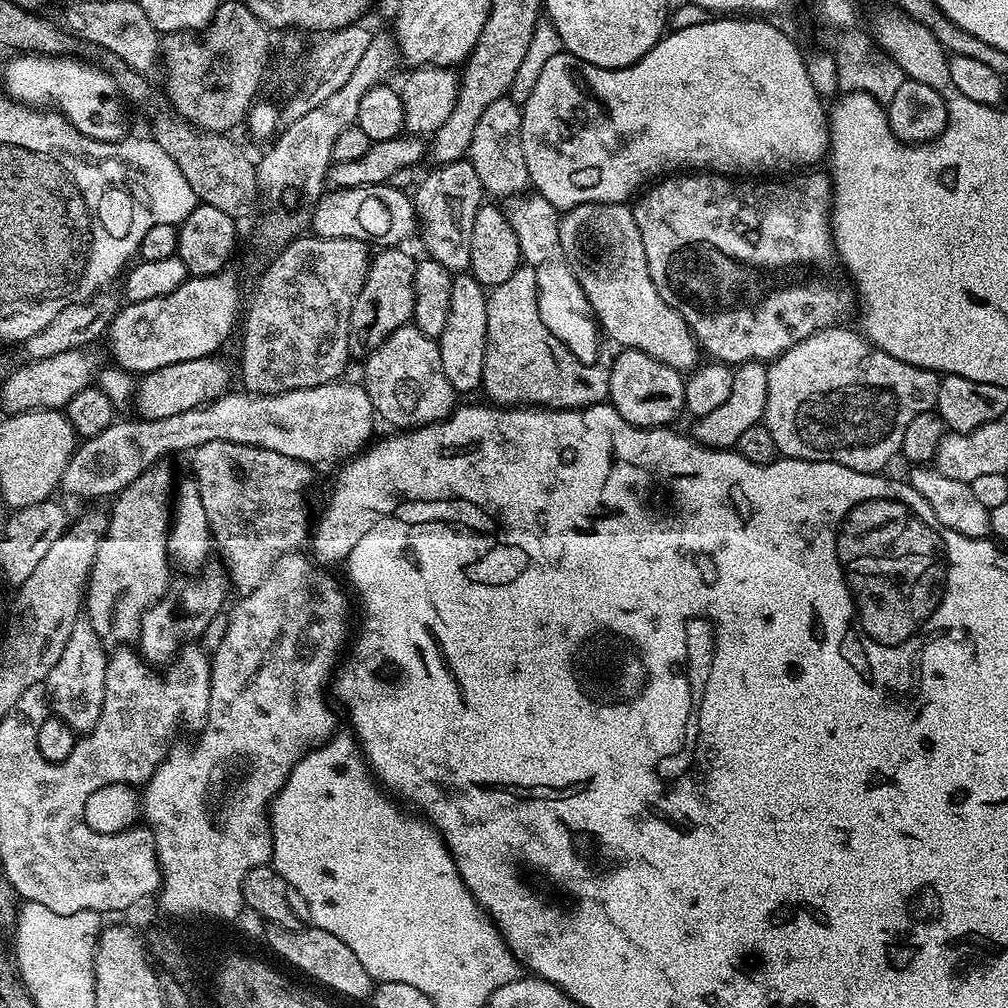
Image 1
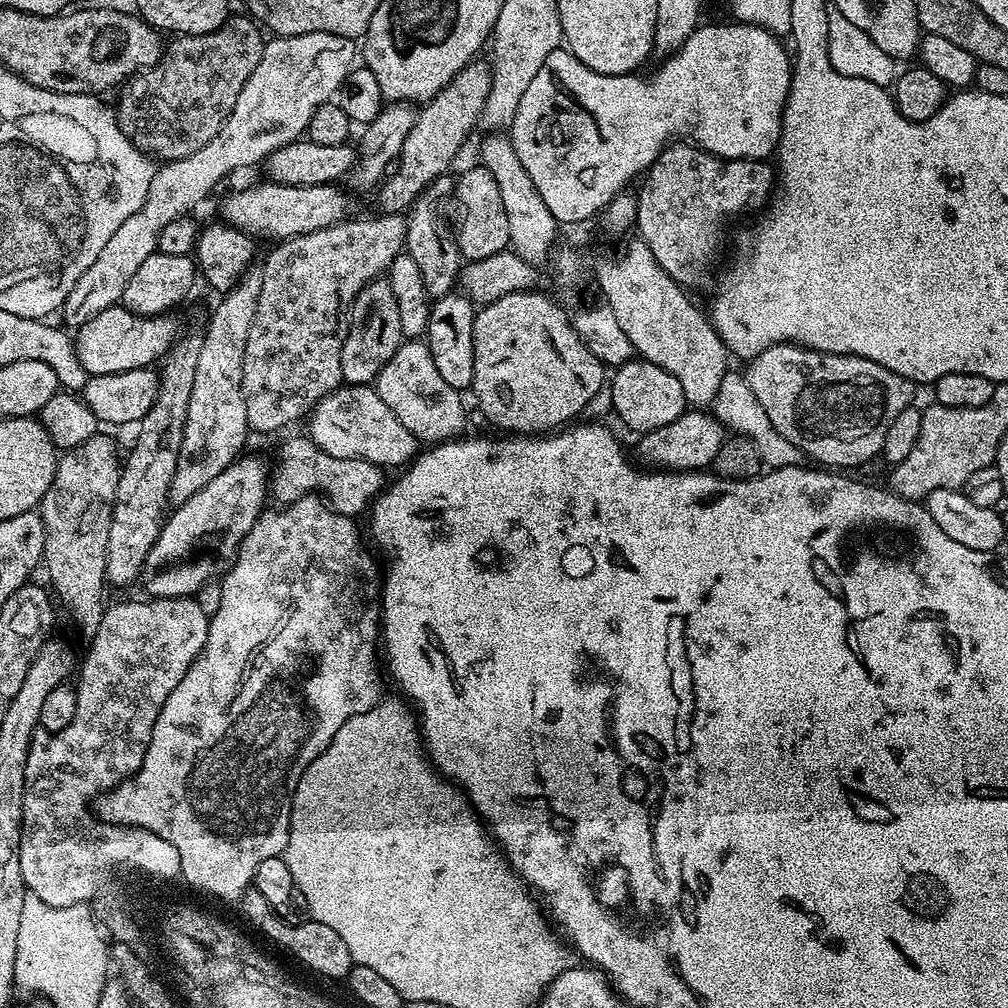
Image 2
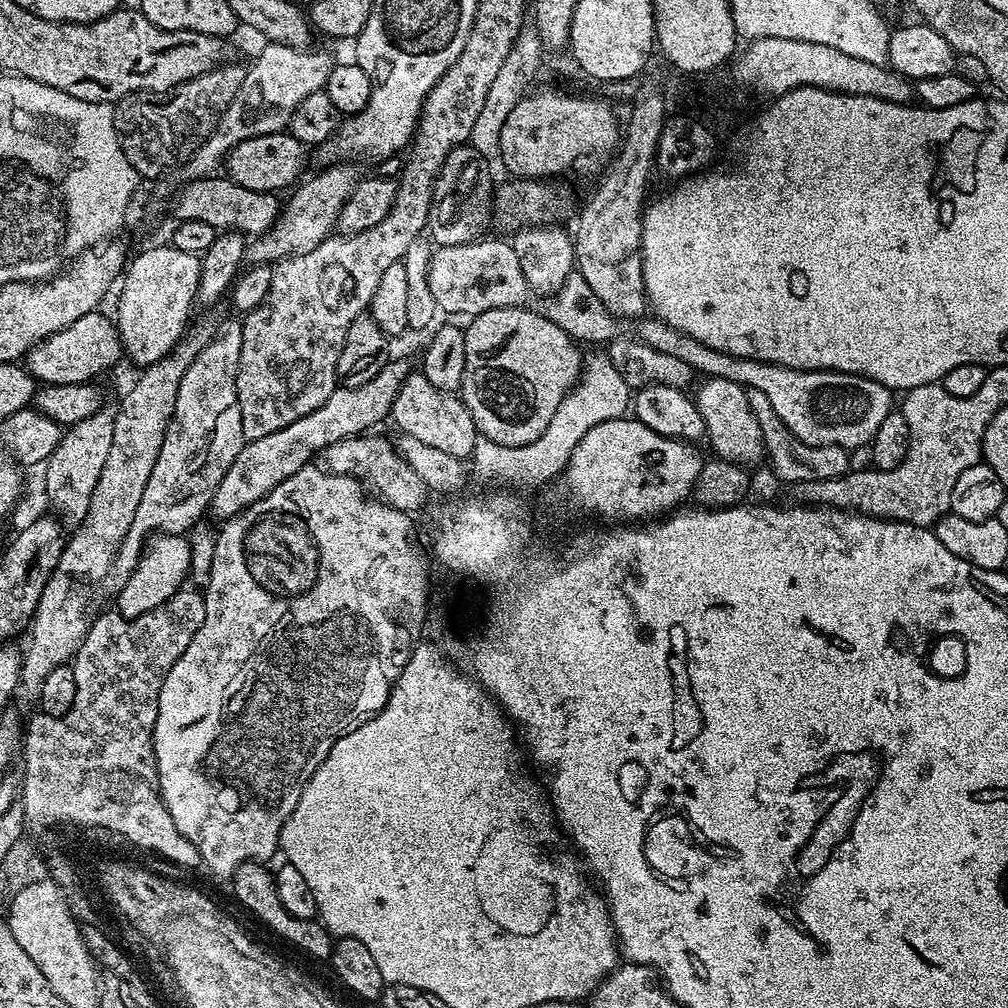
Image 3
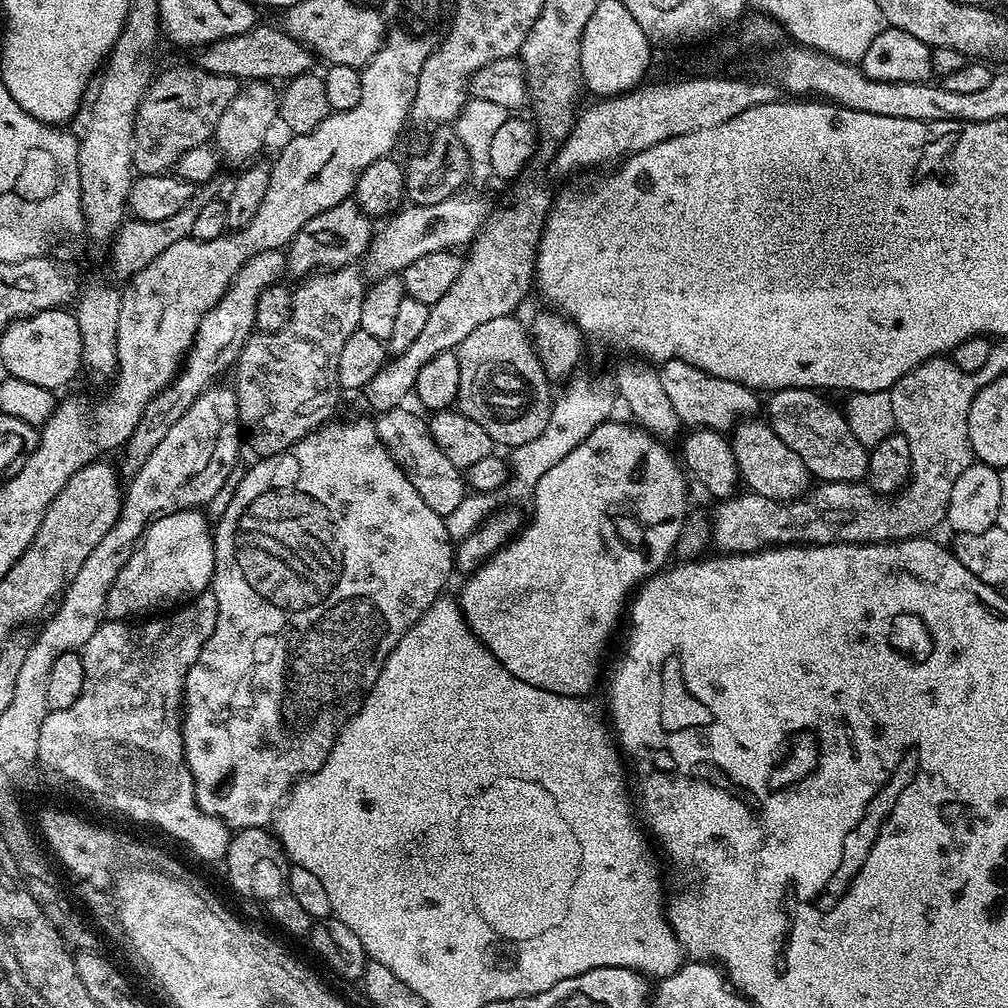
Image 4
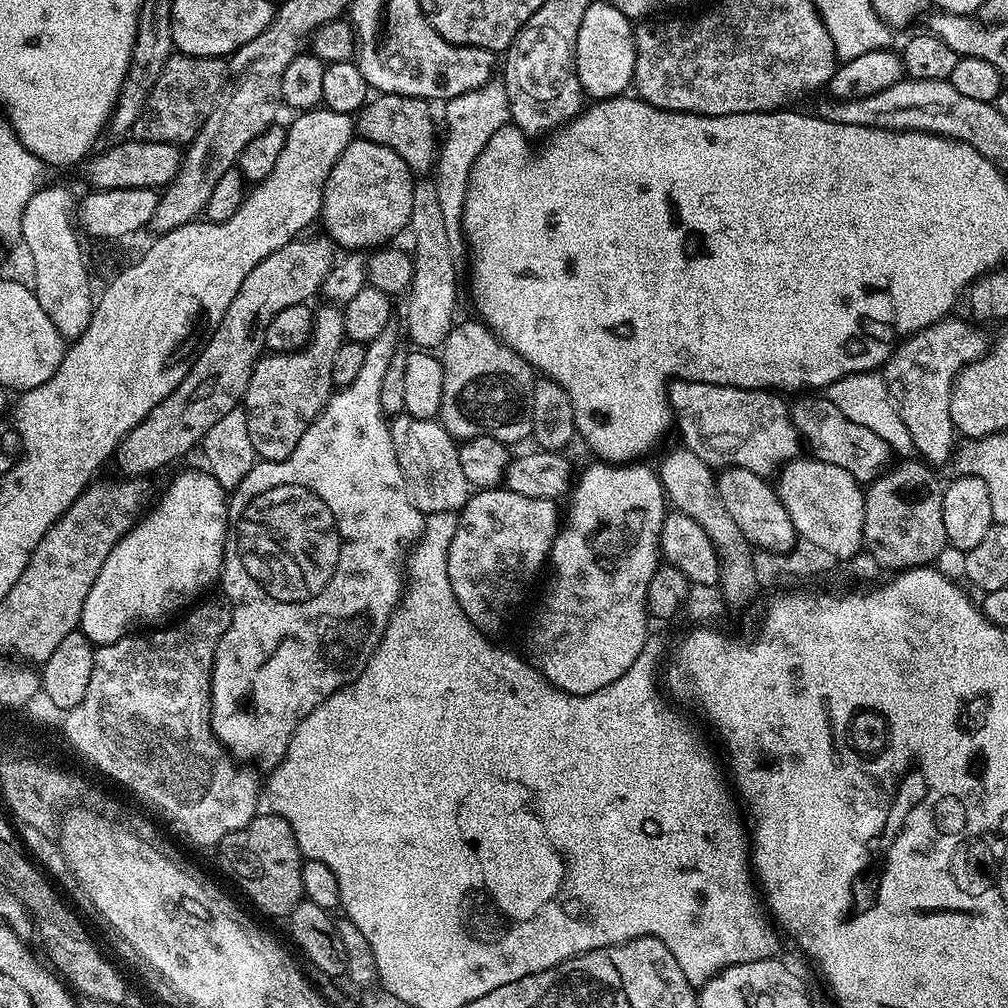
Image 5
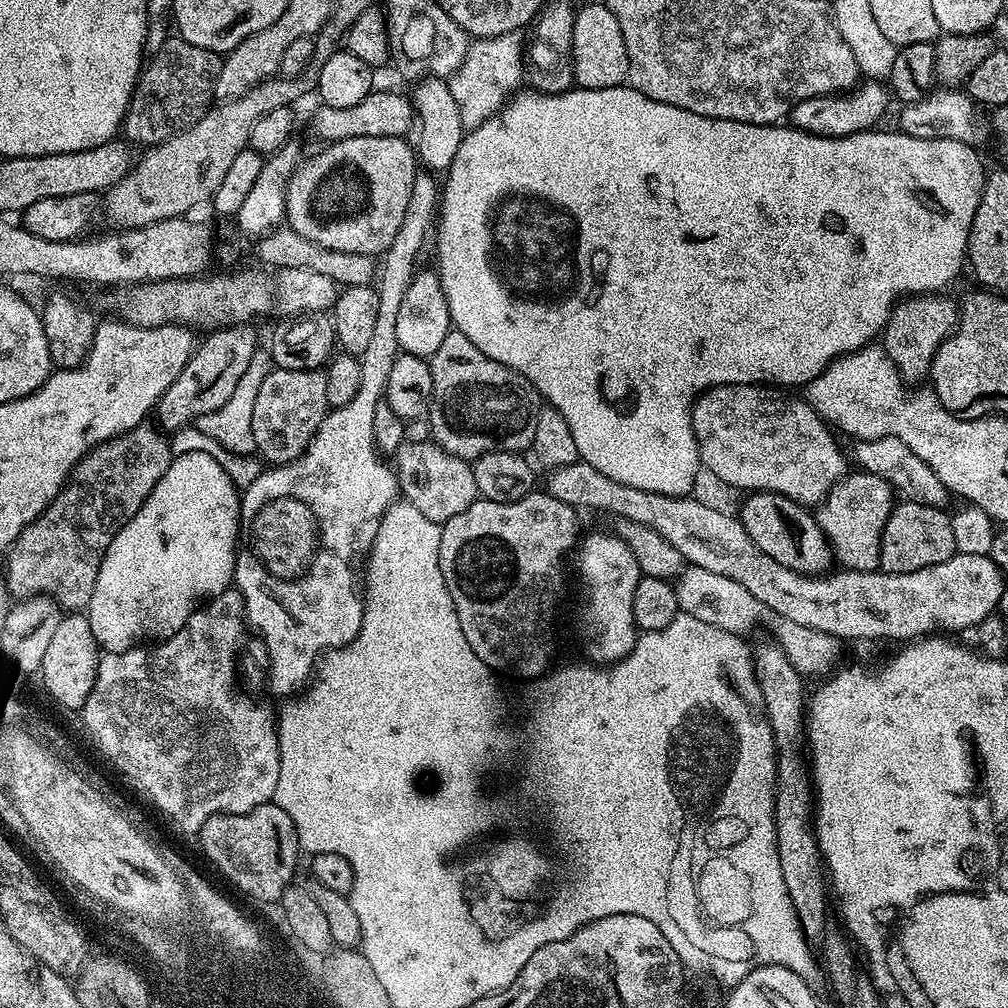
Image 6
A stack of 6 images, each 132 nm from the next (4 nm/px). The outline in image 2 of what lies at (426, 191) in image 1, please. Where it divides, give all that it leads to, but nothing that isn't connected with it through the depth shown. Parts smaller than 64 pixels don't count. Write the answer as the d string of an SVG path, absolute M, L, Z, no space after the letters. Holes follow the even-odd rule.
M448 174L439 176L430 185L427 194L412 205L406 216L408 225L404 239L406 254L414 258L415 265L422 273L422 282L426 282L426 290L432 300L441 300L443 296L449 295L457 287L462 271L462 257L455 239L451 235L444 236L444 227L447 226L448 220L444 217L444 204L440 201L440 196L453 195L454 180L450 177Z

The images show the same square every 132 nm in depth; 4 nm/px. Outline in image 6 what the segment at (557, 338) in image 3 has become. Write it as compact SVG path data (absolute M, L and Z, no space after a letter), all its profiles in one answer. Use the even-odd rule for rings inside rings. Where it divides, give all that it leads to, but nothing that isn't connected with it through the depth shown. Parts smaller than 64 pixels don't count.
M455 330L446 334L428 365L432 396L426 423L436 445L469 462L487 452L523 453L531 449L538 396L519 372L487 360Z

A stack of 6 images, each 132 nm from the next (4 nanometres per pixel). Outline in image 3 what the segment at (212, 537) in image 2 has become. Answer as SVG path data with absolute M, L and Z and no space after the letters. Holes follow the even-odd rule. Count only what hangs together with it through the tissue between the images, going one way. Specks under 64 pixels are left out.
M396 358L389 359L388 364L382 366L382 370L378 370L378 374L374 374L374 378L370 378L370 382L362 382L362 386L353 388L338 386L330 394L330 398L326 398L326 402L322 402L322 406L318 406L318 410L310 410L310 414L306 414L306 418L298 418L298 422L290 422L290 426L286 426L282 430L274 430L274 434L266 434L266 438L247 441L243 450L238 454L238 458L234 458L230 470L226 470L222 482L218 482L218 490L210 505L211 515L216 515L217 521L220 522L229 520L231 516L238 515L254 502L268 496L270 490L274 490L274 486L278 486L282 482L286 482L286 478L298 474L298 470L311 461L308 459L315 452L316 455L323 453L324 449L330 447L334 442L342 442L351 436L367 433L369 430L375 429L372 428L375 424L380 424L383 420L387 421L392 414L394 398L409 371L410 365L406 361L396 360Z

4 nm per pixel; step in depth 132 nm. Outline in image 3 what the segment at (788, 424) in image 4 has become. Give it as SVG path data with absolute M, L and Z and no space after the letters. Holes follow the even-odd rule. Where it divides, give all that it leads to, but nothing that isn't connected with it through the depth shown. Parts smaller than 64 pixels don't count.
M747 389L748 405L762 426L762 438L767 463L772 463L776 476L780 480L789 480L792 486L801 480L829 480L835 476L843 476L849 471L849 449L838 446L810 446L804 444L786 425L780 421L778 414L774 412L774 406L770 404L770 398L762 394L762 390Z

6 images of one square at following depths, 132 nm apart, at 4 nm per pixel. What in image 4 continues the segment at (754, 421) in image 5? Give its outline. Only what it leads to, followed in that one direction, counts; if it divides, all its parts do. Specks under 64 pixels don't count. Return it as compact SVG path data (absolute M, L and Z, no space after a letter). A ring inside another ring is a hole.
M681 359L663 361L659 369L662 388L667 398L673 403L674 412L678 414L683 425L690 428L710 428L716 431L727 431L737 421L752 418L761 411L762 400L757 393L744 384L730 382L729 379L708 375Z

